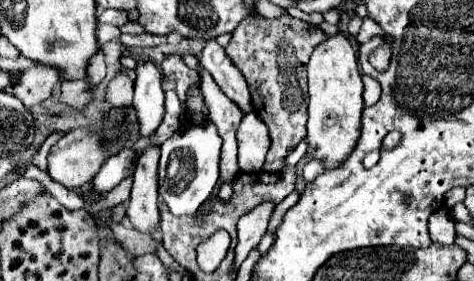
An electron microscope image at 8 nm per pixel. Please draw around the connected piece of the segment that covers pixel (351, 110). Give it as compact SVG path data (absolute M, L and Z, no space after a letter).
M343 33L329 37L315 47L309 65L309 121L307 121L307 157L323 161L325 169L337 169L355 149L361 135L363 81L357 67L357 53Z

